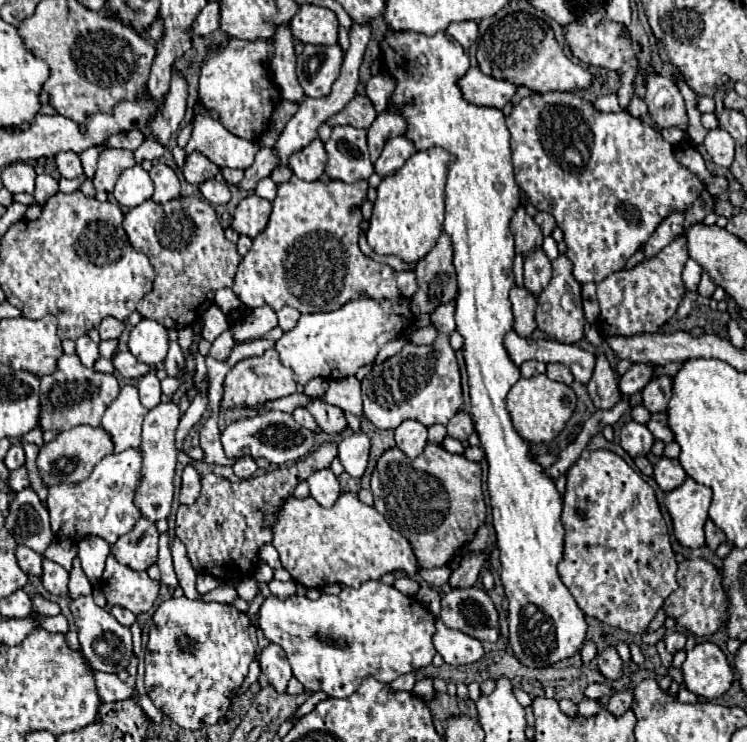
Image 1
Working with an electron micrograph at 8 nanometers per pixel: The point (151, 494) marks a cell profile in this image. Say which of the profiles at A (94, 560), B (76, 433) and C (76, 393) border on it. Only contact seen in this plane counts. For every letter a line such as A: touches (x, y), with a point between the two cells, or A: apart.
A: apart
B: apart
C: apart

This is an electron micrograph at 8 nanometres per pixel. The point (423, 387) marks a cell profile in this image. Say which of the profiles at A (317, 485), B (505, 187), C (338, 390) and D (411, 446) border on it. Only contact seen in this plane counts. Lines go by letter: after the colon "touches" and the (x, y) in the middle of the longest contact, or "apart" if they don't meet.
A: apart
B: touches (454, 315)
C: touches (361, 399)
D: touches (411, 419)

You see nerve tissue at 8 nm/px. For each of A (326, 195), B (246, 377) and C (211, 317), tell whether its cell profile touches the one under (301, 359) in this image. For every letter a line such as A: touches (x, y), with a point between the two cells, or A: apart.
A: touches (346, 303)
B: touches (286, 365)
C: apart

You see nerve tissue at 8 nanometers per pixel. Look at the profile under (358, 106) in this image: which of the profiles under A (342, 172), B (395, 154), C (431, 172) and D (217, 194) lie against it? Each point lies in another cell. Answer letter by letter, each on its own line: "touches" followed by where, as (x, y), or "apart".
A: touches (350, 125)
B: apart
C: apart
D: apart

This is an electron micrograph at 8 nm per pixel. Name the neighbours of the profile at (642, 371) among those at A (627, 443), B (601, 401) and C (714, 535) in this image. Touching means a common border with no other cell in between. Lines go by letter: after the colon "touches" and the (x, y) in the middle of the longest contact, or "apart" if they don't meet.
A: apart
B: touches (618, 386)
C: apart

